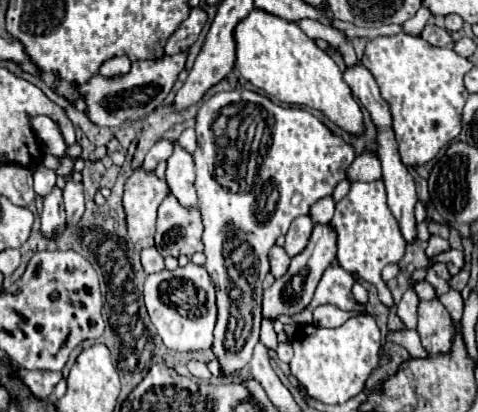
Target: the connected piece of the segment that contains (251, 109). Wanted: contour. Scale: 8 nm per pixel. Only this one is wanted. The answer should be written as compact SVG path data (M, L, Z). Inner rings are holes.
M231 90L213 94L199 108L195 130L197 130L197 150L193 152L197 168L195 188L205 226L203 232L207 256L205 268L217 288L219 308L213 352L223 368L223 374L233 374L249 364L253 348L259 342L263 292L261 282L269 272L267 254L271 246L281 234L287 234L289 224L297 216L309 214L311 206L317 200L331 196L335 186L347 178L347 168L355 160L355 148L341 136L333 134L311 112L293 106L279 106L251 90ZM233 236L239 236L257 254L257 278L251 284L253 288L249 310L251 322L229 322L233 302L229 298L229 276L227 262L223 256L223 244Z

